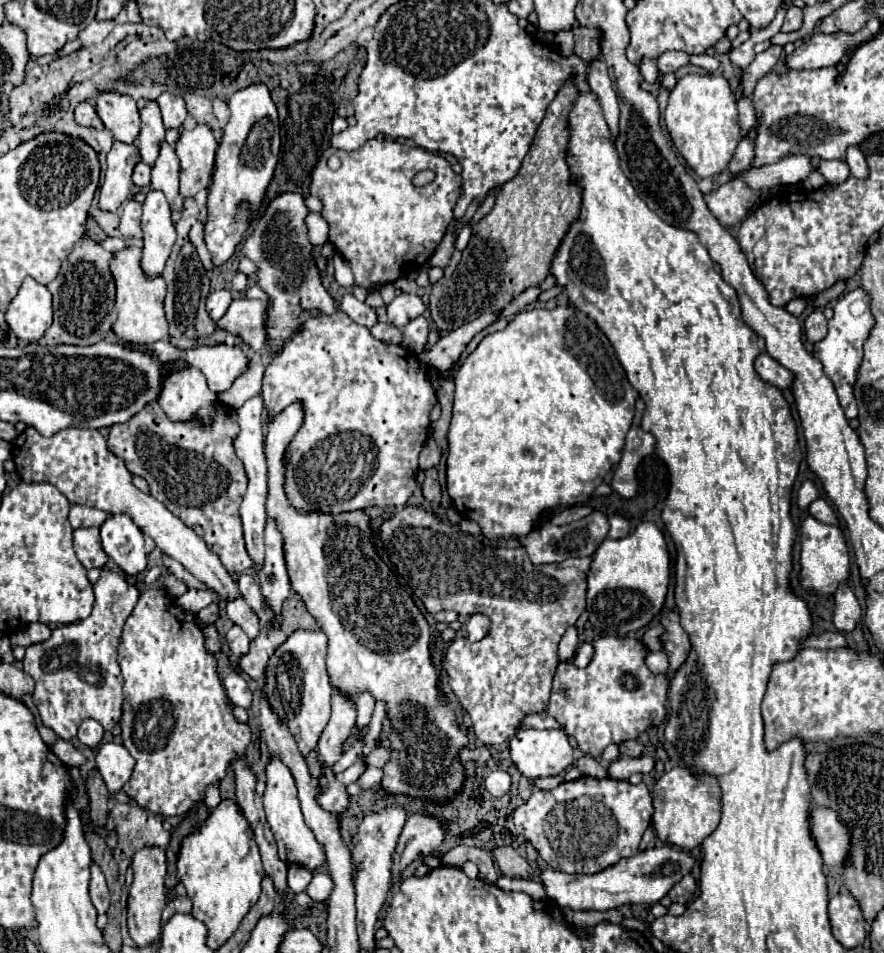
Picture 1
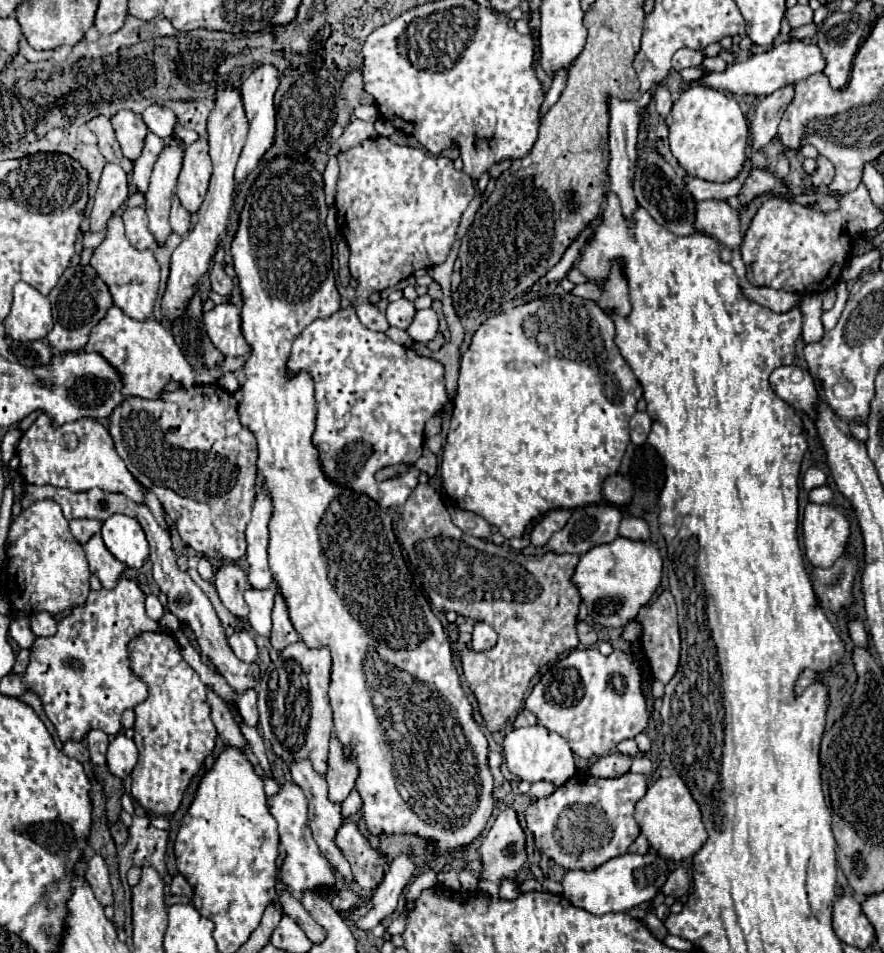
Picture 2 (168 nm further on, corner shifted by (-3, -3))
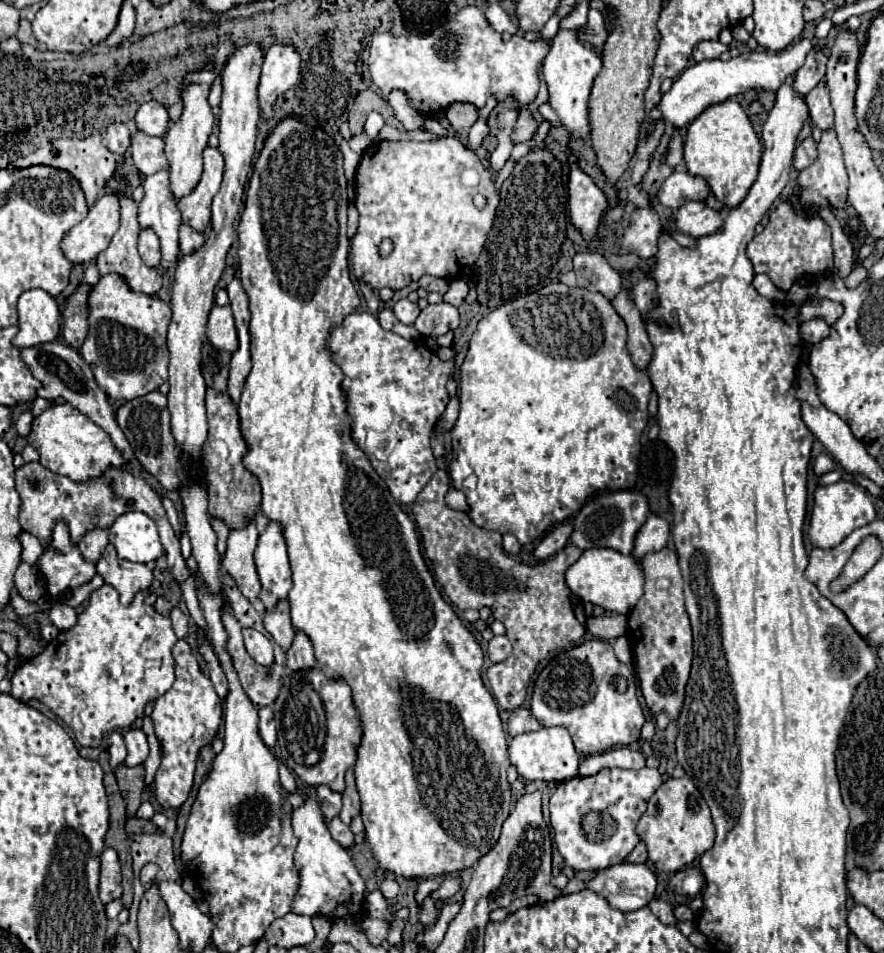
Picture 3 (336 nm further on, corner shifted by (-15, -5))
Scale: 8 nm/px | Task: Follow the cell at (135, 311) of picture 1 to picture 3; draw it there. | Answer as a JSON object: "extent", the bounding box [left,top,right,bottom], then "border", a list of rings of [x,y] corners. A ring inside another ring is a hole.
{"extent":[95,192,161,296],"border":[[[117,192],[117,198],[119,198],[119,214],[121,214],[121,222],[119,222],[119,230],[115,232],[109,248],[105,252],[101,252],[95,260],[97,264],[97,270],[99,274],[109,274],[109,272],[117,272],[117,274],[123,274],[127,278],[127,282],[131,284],[133,290],[137,292],[145,292],[145,294],[151,294],[155,296],[161,288],[161,274],[157,268],[149,268],[145,266],[145,262],[139,258],[139,252],[137,252],[137,236],[141,232],[141,226],[137,222],[137,202],[127,196],[125,192]]]}

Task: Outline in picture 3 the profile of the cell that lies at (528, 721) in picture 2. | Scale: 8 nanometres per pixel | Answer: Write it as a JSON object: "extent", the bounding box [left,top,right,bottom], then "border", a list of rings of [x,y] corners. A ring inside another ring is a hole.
{"extent":[507,708,541,736],"border":[[[515,708],[509,716],[509,722],[507,722],[507,732],[511,736],[523,734],[523,732],[533,732],[539,728],[541,728],[539,722],[531,716],[531,712],[527,708]]]}

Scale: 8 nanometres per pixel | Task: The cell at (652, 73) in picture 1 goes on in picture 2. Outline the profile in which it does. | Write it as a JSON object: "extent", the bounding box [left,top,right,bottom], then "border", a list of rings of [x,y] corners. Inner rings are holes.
{"extent":[653,84,671,116],"border":[[[659,84],[657,88],[655,88],[655,92],[653,92],[653,100],[655,100],[655,106],[657,106],[657,112],[661,114],[661,116],[669,116],[669,112],[671,112],[671,94],[669,94],[669,90],[667,90],[667,86],[665,84]]]}

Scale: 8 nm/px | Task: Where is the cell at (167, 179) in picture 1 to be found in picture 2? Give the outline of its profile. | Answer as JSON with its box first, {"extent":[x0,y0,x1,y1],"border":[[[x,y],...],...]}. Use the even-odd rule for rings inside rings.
{"extent":[171,194,191,236],"border":[[[173,194],[173,200],[171,200],[171,228],[175,234],[181,234],[185,236],[189,232],[189,226],[191,226],[191,214],[179,204],[179,198]]]}

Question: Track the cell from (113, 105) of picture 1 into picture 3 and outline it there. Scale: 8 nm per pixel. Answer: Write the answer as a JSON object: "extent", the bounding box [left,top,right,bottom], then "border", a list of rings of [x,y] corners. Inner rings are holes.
{"extent":[131,132,169,176],"border":[[[135,132],[131,138],[131,156],[137,170],[145,176],[159,170],[169,170],[165,158],[165,142],[159,136],[149,136],[145,132]]]}

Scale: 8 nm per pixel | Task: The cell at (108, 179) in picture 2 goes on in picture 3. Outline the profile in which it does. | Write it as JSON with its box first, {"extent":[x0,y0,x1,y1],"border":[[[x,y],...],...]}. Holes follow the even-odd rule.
{"extent":[61,194,119,266],"border":[[[105,194],[95,202],[95,206],[89,208],[87,218],[63,236],[61,250],[65,258],[73,266],[89,264],[97,258],[99,252],[103,252],[109,246],[117,226],[119,198],[117,194]]]}

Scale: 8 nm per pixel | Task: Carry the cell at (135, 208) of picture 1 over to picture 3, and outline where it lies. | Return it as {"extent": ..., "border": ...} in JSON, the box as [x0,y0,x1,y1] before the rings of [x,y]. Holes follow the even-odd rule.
{"extent":[139,230,161,268],"border":[[[141,230],[139,234],[139,254],[143,258],[143,262],[151,268],[157,268],[161,262],[161,246],[159,246],[159,238],[153,230]]]}

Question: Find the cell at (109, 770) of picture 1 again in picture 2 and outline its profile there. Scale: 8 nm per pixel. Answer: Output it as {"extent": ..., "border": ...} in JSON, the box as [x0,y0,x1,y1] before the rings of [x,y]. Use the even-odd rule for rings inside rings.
{"extent":[107,732,137,780],"border":[[[119,732],[107,748],[107,766],[111,774],[125,780],[135,764],[137,764],[137,746],[133,744],[133,740],[125,738],[123,732]]]}

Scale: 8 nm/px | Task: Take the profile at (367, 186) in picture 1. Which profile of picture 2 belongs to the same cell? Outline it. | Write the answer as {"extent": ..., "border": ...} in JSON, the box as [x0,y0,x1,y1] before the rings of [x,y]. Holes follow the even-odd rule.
{"extent":[335,136,475,300],"border":[[[383,136],[365,140],[347,152],[339,152],[337,162],[339,180],[335,192],[335,208],[337,220],[343,224],[341,236],[351,250],[351,276],[359,278],[359,300],[367,300],[373,292],[381,292],[389,286],[399,284],[419,268],[431,268],[445,262],[455,240],[455,230],[459,226],[461,214],[475,198],[475,184],[465,172],[457,172],[453,168],[453,162],[445,156],[433,156],[423,148],[399,146]],[[459,184],[465,186],[465,192],[457,190]]]}

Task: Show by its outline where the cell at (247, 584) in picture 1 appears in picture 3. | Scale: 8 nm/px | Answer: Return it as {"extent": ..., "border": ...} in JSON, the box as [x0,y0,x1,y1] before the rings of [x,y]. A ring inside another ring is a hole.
{"extent":[263,600,295,652],"border":[[[279,600],[275,612],[265,612],[263,624],[265,624],[265,630],[273,636],[273,640],[287,652],[295,638],[295,628],[293,628],[291,616],[289,616],[289,602]]]}

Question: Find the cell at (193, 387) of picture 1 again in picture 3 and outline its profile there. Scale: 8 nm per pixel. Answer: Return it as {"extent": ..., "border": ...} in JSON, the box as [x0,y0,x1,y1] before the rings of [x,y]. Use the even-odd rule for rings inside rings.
{"extent":[81,274,171,400],"border":[[[105,274],[91,286],[87,306],[89,330],[81,354],[91,366],[97,386],[109,398],[133,400],[167,382],[167,326],[171,322],[171,308],[165,300],[131,290],[121,274]]]}

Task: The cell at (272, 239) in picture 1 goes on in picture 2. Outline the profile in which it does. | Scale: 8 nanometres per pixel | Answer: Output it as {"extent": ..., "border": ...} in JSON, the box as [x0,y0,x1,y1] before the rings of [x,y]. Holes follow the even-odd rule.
{"extent":[231,156,493,854],"border":[[[281,156],[275,158],[267,164],[267,168],[259,174],[259,178],[255,180],[255,184],[251,186],[251,194],[247,196],[245,208],[241,212],[241,220],[239,220],[239,230],[233,238],[231,244],[231,256],[233,256],[233,266],[239,278],[239,286],[241,286],[241,294],[245,298],[243,308],[241,308],[241,330],[243,336],[247,340],[247,344],[251,346],[251,356],[245,364],[245,384],[241,386],[241,396],[243,402],[239,406],[239,414],[243,424],[257,436],[257,444],[259,444],[259,478],[265,480],[265,486],[271,490],[271,500],[273,500],[273,516],[269,520],[269,566],[273,572],[275,582],[281,588],[281,594],[285,596],[287,608],[289,608],[289,618],[295,626],[295,630],[301,634],[303,642],[311,648],[315,646],[329,646],[331,656],[333,656],[333,666],[331,666],[331,684],[329,684],[329,700],[331,700],[331,708],[333,708],[333,730],[339,736],[339,740],[345,746],[345,752],[349,748],[353,748],[353,754],[357,758],[359,764],[359,778],[355,788],[361,792],[363,798],[363,820],[367,824],[367,830],[371,834],[383,834],[383,832],[409,832],[409,834],[419,834],[429,842],[429,852],[433,854],[443,854],[443,852],[451,852],[453,848],[463,848],[467,844],[471,844],[481,830],[485,828],[487,820],[491,818],[493,812],[493,776],[489,772],[487,766],[487,738],[485,734],[479,730],[477,722],[473,720],[473,708],[467,702],[465,692],[461,690],[461,682],[459,682],[459,674],[455,670],[453,664],[453,656],[451,656],[451,644],[445,638],[443,626],[439,622],[439,618],[433,614],[425,594],[415,586],[413,576],[409,572],[407,560],[403,558],[403,548],[399,546],[393,526],[391,526],[391,516],[381,510],[381,506],[377,502],[373,502],[371,498],[367,498],[365,494],[357,494],[353,490],[341,488],[341,486],[333,486],[323,472],[319,470],[319,462],[317,462],[317,448],[311,444],[311,434],[315,430],[315,416],[317,416],[317,408],[315,408],[315,398],[313,398],[313,380],[301,372],[295,378],[285,378],[285,362],[289,358],[291,352],[291,344],[293,340],[307,328],[307,324],[311,324],[317,318],[329,318],[331,314],[335,314],[339,310],[339,292],[335,288],[335,276],[331,270],[331,238],[327,234],[325,228],[325,218],[327,218],[327,206],[325,206],[325,194],[323,194],[323,178],[321,174],[311,166],[311,162],[295,162],[293,158]],[[369,658],[373,658],[373,662],[379,658],[381,662],[391,664],[393,668],[369,668]],[[397,670],[407,672],[413,678],[395,678]],[[421,684],[425,684],[429,688],[429,694],[423,696],[421,694]]]}

